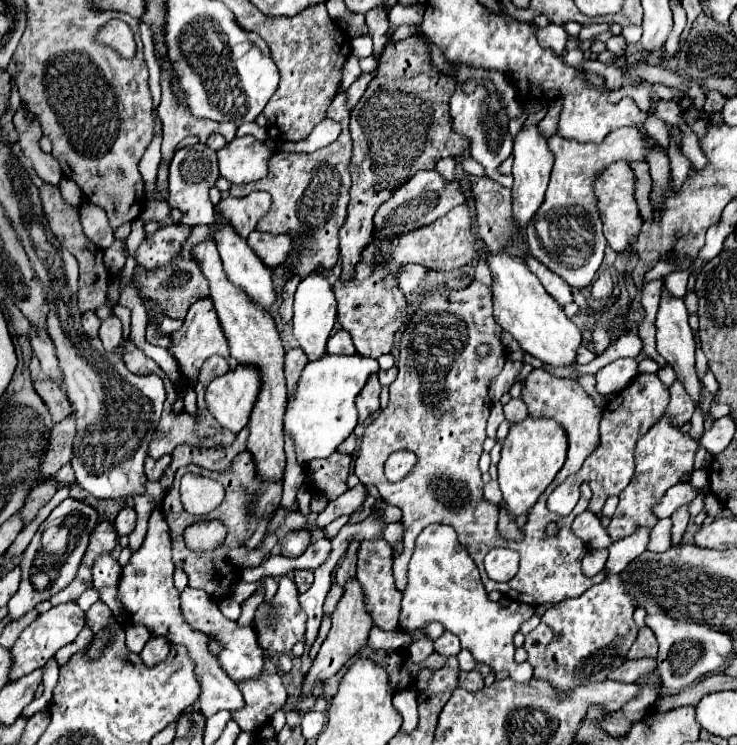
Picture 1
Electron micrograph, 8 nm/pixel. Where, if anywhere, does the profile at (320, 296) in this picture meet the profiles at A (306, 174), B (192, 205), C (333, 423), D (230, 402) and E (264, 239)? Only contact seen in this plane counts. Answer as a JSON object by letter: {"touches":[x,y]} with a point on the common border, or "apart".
{"A":{"touches":[309,274]},"B":"apart","C":{"touches":[318,359]},"D":"apart","E":"apart"}

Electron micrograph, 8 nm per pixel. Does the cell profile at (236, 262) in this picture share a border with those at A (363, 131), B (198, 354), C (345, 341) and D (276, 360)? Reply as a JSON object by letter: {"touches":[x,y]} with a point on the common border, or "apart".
{"A":"apart","B":"apart","C":"apart","D":{"touches":[234,283]}}

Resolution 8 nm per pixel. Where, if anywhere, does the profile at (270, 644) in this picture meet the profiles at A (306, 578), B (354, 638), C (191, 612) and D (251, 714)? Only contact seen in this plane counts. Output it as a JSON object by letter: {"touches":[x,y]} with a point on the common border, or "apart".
{"A":{"touches":[295,584]},"B":"apart","C":{"touches":[256,638]},"D":{"touches":[270,653]}}

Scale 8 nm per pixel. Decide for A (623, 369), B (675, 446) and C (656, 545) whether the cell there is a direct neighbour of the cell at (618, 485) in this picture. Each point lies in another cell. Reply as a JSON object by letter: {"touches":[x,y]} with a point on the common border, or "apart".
{"A":{"touches":[627,384]},"B":{"touches":[634,452]},"C":"apart"}

